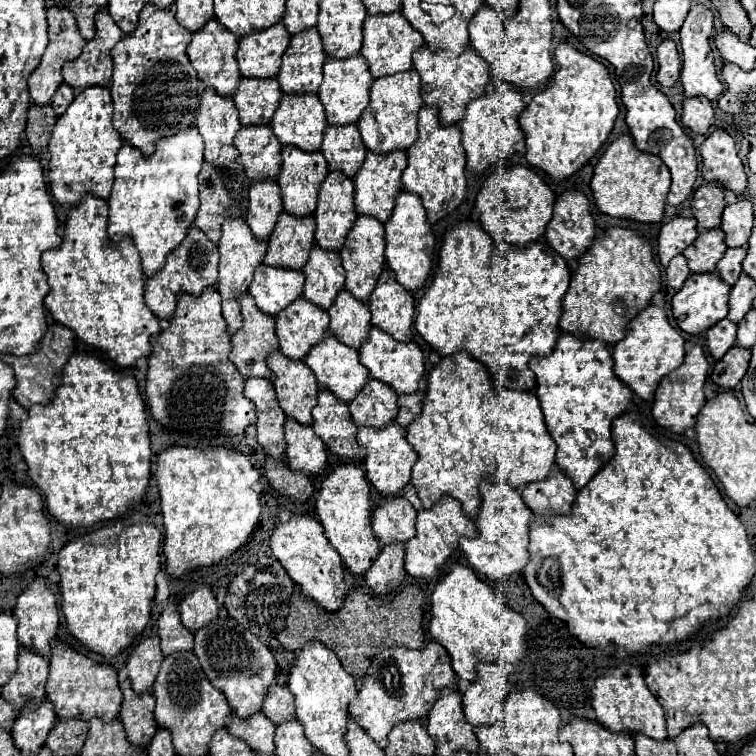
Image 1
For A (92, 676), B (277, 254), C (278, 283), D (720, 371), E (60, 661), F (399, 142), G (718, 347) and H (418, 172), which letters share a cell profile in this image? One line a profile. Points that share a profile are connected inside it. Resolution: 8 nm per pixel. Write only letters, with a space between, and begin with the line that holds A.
A E
B
C
D
F
G
H

